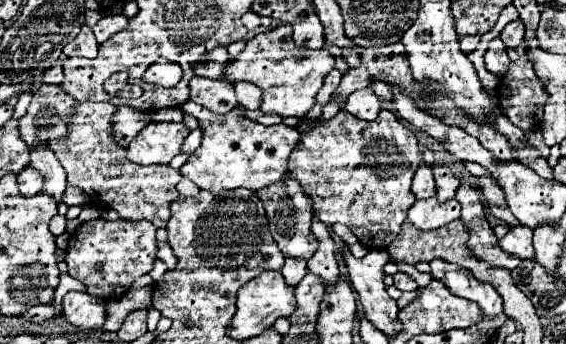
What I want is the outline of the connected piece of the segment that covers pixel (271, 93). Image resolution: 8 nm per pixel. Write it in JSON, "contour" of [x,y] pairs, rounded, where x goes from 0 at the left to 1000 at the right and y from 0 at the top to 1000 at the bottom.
{"contour":[[[500,70],[436,116],[433,145],[422,163],[401,174],[398,233],[408,244],[426,233],[454,244],[465,262],[465,326],[535,343],[553,314],[557,273],[571,250],[571,227],[588,203],[588,186],[592,169],[574,140],[525,140],[514,110],[514,76]]]}

